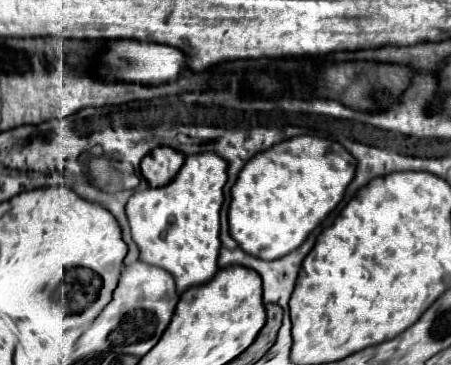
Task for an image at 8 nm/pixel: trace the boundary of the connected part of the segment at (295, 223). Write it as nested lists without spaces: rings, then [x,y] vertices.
[[[292,137],[258,153],[246,163],[232,187],[230,235],[254,257],[276,259],[288,255],[342,201],[354,171],[356,159],[336,141],[322,137]]]

